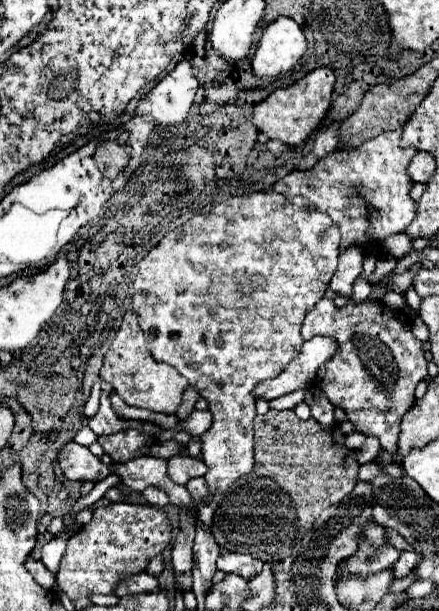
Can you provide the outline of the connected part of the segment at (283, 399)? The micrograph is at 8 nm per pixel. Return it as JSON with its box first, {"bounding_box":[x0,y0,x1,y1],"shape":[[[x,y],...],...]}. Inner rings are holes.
{"bounding_box":[270,390,304,410],"shape":[[[296,390],[296,392],[292,392],[292,394],[274,398],[274,400],[270,402],[270,408],[276,408],[276,410],[292,410],[292,408],[296,408],[302,400],[304,400],[304,390]]]}

